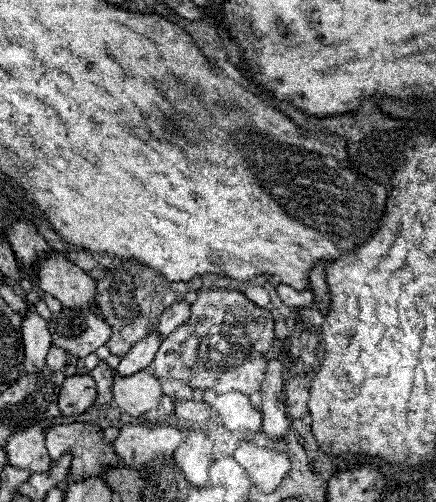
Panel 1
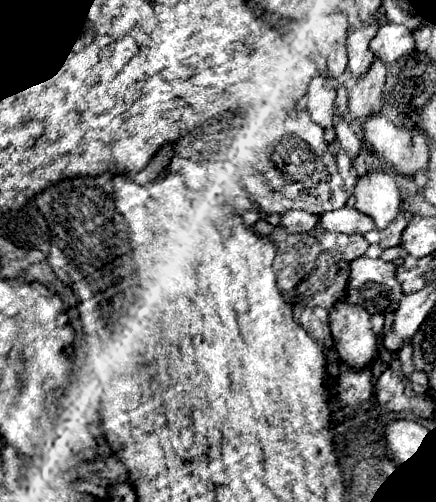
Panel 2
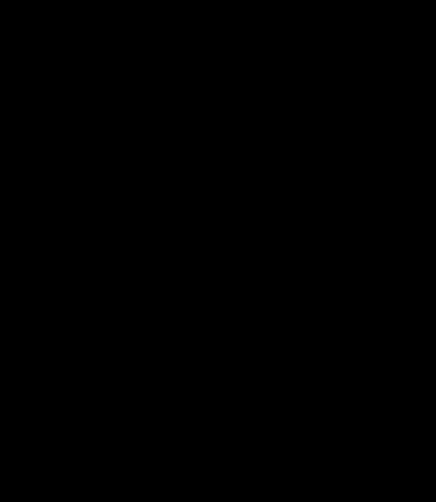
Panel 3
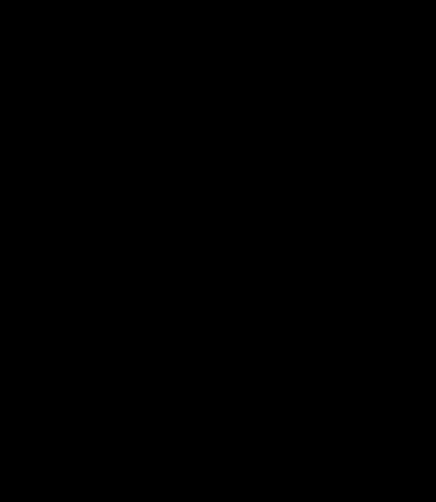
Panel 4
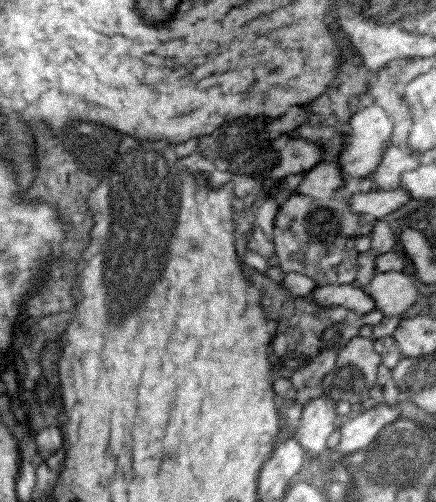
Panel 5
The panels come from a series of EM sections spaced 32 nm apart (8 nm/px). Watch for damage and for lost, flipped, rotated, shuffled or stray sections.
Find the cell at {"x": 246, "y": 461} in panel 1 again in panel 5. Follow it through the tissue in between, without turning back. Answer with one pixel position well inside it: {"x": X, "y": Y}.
{"x": 368, "y": 132}

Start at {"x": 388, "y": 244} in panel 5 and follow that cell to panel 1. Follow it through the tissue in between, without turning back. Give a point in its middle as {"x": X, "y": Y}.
{"x": 185, "y": 411}

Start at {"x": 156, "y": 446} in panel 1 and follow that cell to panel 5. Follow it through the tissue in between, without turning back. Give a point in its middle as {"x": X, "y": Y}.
{"x": 431, "y": 270}

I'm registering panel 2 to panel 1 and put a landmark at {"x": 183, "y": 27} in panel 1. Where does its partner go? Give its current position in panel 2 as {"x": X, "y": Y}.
{"x": 99, "y": 429}

